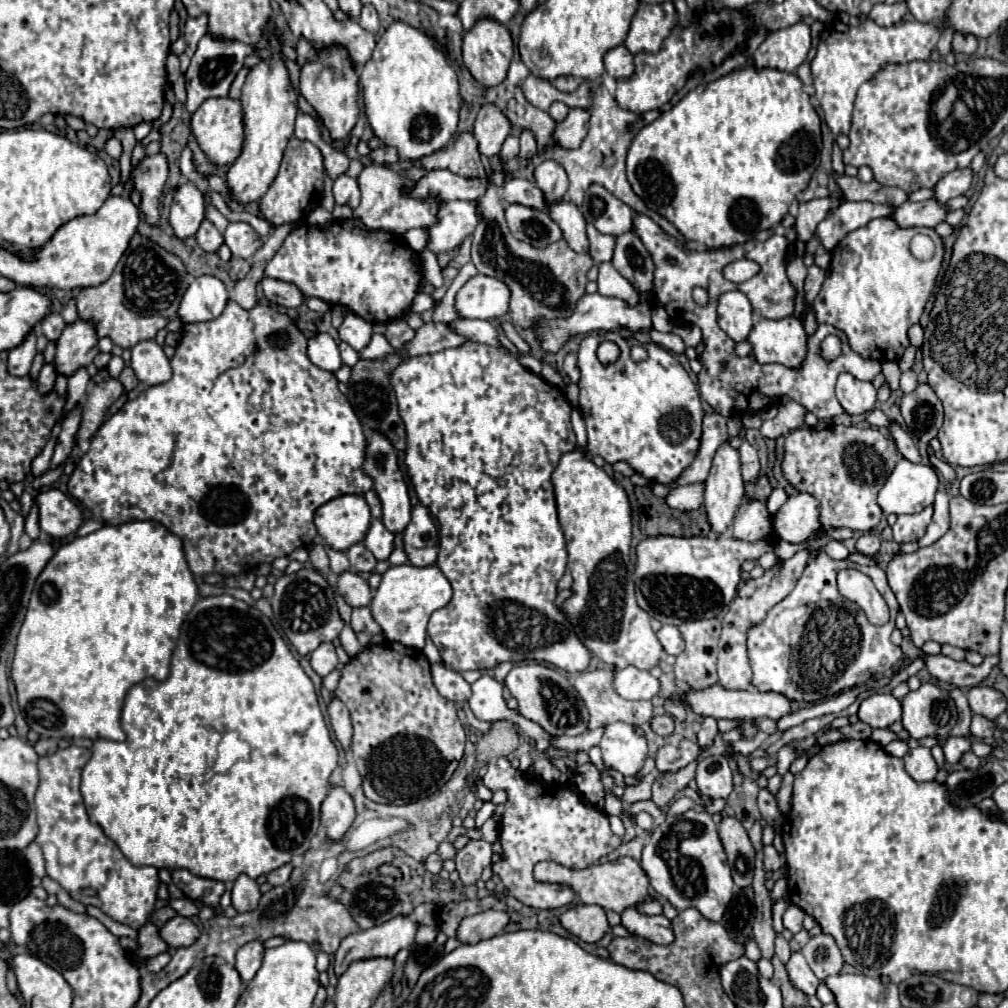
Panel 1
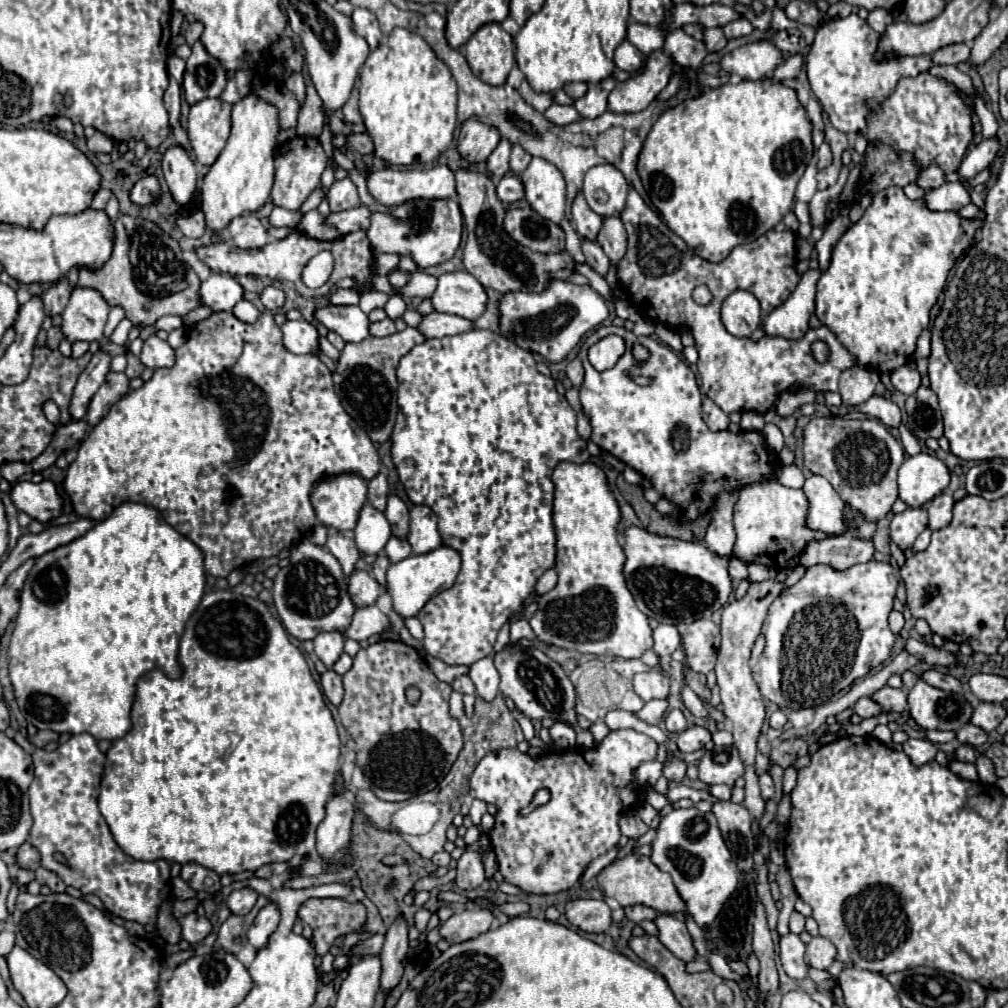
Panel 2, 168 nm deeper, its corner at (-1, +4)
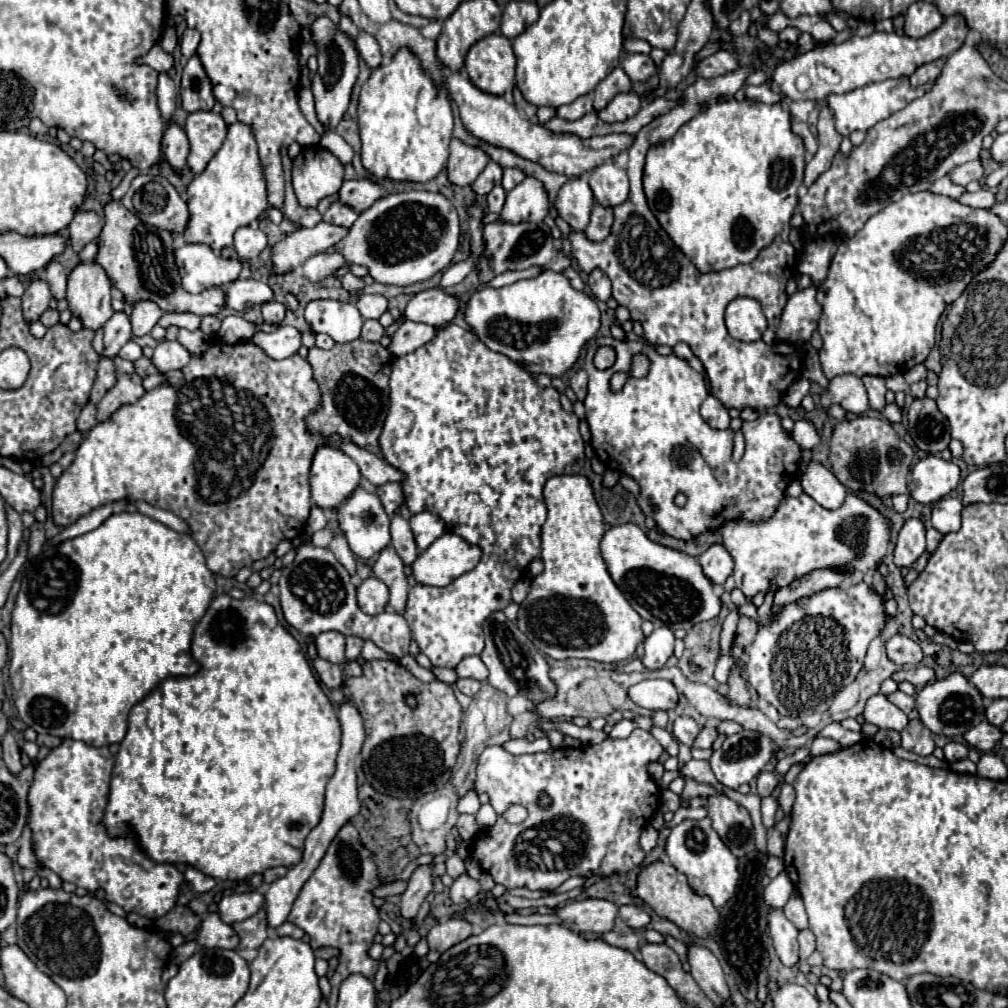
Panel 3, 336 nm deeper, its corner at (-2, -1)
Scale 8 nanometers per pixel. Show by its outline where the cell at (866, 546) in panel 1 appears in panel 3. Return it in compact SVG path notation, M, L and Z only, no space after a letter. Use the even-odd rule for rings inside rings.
M821 569L821 571L811 571L803 579L795 581L787 589L779 589L773 597L773 607L771 607L771 619L779 613L779 607L785 607L787 603L795 603L795 599L815 595L819 591L837 587L845 577L849 577L851 571L837 571L837 569Z

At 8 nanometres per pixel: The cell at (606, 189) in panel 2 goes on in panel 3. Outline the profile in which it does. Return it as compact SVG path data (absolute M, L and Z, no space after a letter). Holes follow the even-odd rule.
M607 161L593 169L587 179L597 203L605 207L615 207L623 203L629 195L629 181L627 171L621 169L615 161Z

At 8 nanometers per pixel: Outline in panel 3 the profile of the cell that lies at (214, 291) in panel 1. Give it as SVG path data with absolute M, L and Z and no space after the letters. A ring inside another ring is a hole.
M239 279L229 289L225 289L225 293L227 293L227 307L235 311L245 311L253 305L263 305L271 301L275 295L267 283L257 279Z

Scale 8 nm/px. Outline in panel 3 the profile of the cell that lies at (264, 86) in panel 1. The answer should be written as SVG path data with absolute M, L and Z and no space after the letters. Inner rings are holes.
M233 123L221 149L207 163L205 171L197 175L187 187L187 205L191 219L183 231L187 243L205 243L215 253L233 243L233 233L255 221L263 211L269 209L267 185L259 165L257 143L249 125Z

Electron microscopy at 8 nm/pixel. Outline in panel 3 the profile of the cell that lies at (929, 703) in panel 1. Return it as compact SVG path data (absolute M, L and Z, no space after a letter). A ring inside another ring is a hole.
M953 671L943 679L927 683L923 689L917 691L917 711L927 729L931 729L937 735L955 737L963 735L971 727L985 721L985 701L983 695L979 695L979 689L961 673Z

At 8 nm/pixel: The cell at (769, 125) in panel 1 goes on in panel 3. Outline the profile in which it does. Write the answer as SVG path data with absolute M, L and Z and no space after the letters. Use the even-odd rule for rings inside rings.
M723 101L723 103L713 103L707 111L701 111L699 115L695 115L695 119L687 121L677 135L667 141L661 143L657 147L651 147L647 151L645 157L645 169L643 169L643 189L645 189L645 197L647 203L651 207L651 211L655 213L655 217L659 219L661 227L667 231L667 235L671 235L671 241L691 259L691 263L695 263L695 267L703 273L711 273L711 271L721 271L721 269L729 269L741 263L751 263L761 249L765 249L767 245L771 245L771 241L775 239L775 235L781 233L783 225L791 219L795 205L797 205L797 189L803 183L803 169L805 169L805 161L803 161L803 141L801 137L797 137L791 131L791 111L787 107L785 101L777 103L777 105L767 105L767 103L757 103L757 101Z

